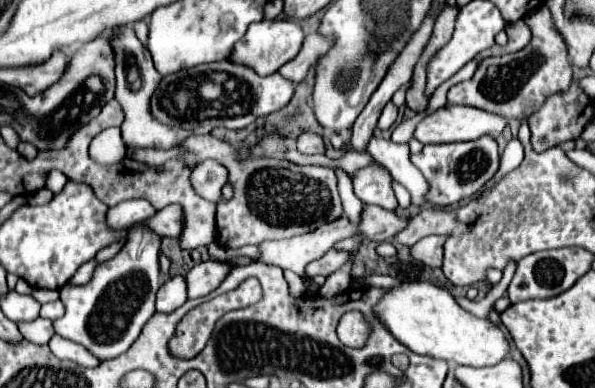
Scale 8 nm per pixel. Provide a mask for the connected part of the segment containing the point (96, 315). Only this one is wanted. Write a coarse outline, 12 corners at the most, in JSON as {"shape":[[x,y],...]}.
{"shape":[[131,226],[87,284],[59,290],[55,334],[101,362],[155,312],[161,238]]}

